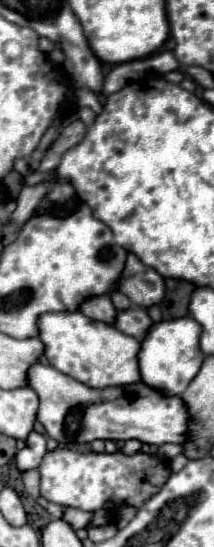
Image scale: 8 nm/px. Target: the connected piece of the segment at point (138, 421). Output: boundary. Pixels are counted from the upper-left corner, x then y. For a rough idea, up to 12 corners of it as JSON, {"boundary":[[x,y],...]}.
{"boundary":[[48,363],[26,381],[60,445],[188,443],[180,395],[92,389]]}

